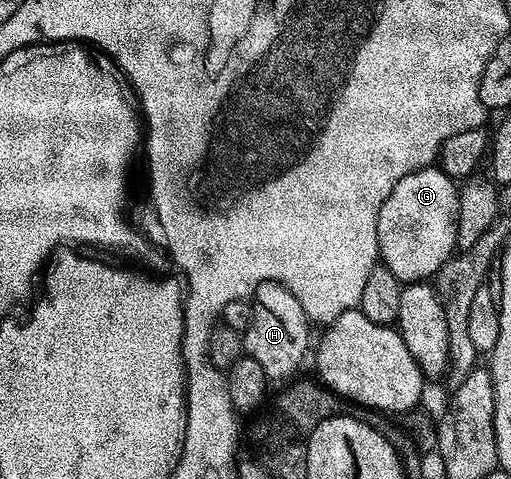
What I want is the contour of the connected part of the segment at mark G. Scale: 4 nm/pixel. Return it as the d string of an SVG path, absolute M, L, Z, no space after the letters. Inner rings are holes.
M437 165L407 173L391 189L383 209L379 209L377 253L383 266L391 269L401 284L432 280L438 269L453 258L458 250L460 196L458 184Z

